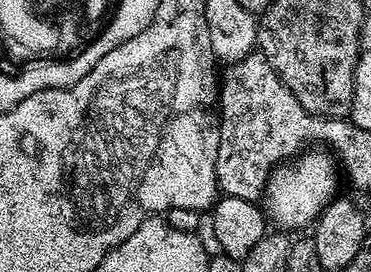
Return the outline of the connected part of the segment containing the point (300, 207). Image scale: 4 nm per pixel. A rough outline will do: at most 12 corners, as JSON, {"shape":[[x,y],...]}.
{"shape":[[314,148],[270,175],[267,219],[313,225],[337,197],[334,156]]}

